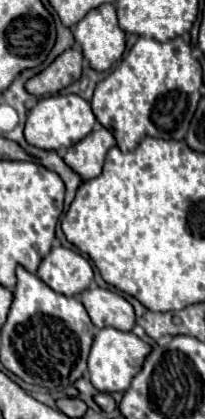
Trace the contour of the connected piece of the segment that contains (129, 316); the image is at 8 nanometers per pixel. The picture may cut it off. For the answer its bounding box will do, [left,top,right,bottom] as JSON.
[81,289,135,331]

